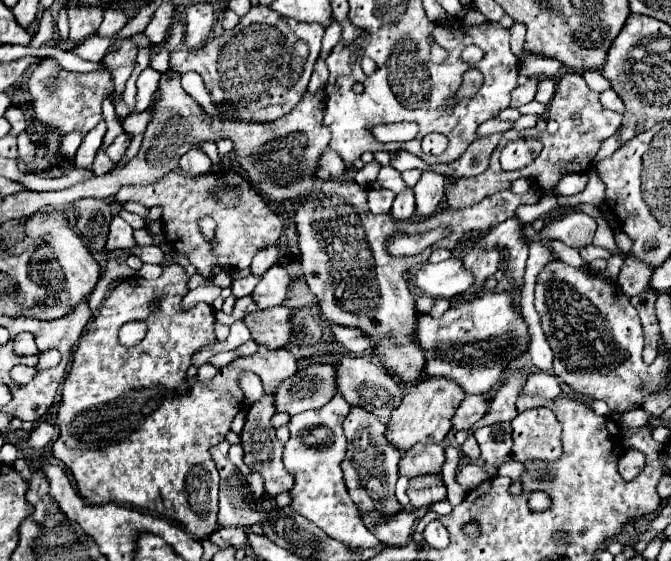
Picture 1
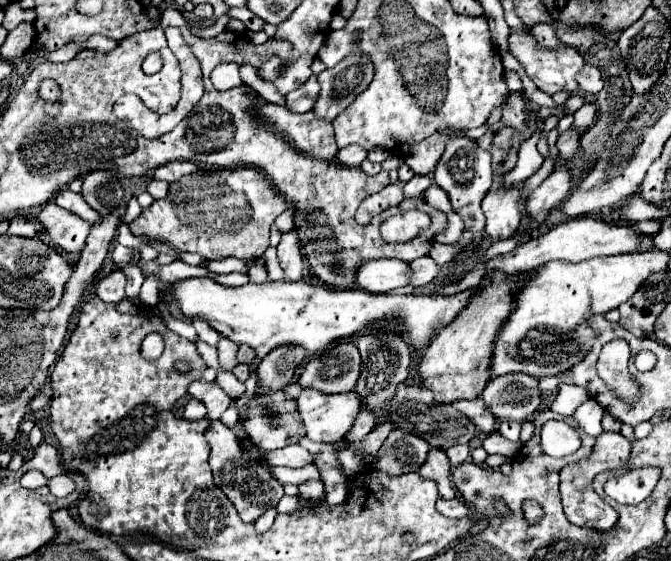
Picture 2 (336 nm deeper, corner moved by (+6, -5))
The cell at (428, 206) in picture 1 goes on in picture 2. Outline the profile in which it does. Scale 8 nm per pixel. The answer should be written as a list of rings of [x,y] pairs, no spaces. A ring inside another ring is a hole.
[[[433,133],[427,137],[427,141],[421,141],[411,149],[411,153],[405,157],[405,163],[415,171],[415,175],[431,177],[449,139],[453,139],[453,135]]]

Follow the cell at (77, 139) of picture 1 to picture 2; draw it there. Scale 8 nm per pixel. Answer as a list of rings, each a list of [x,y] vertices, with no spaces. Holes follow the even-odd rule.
[[[69,189],[59,191],[53,201],[55,201],[57,205],[61,205],[63,209],[71,211],[71,213],[77,213],[81,219],[87,219],[91,225],[101,219],[101,215],[99,215],[97,211],[93,211],[79,193],[73,193],[73,191],[69,191]]]

